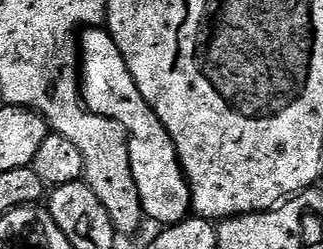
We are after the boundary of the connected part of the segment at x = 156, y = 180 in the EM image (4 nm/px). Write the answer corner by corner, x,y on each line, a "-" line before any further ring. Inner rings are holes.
106,28
82,30
77,41
81,54
81,92
83,103
93,115
112,117
121,123
127,132
129,143
129,167
133,171
133,183
137,183
137,191
141,199
141,207
148,218
159,223
171,223
176,220
175,185
183,185
183,164
175,150
169,131
157,119
157,111
145,103
145,95
137,91
137,83
133,83
133,75
129,75
129,67
125,67
125,59
121,51
117,51
117,43
113,43
111,34

